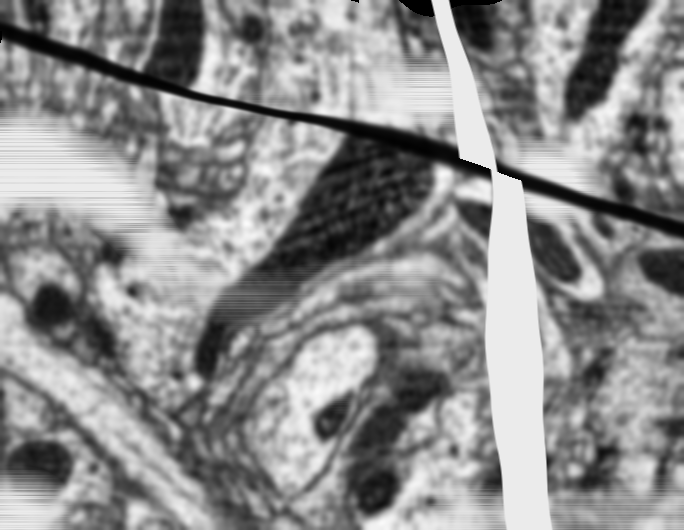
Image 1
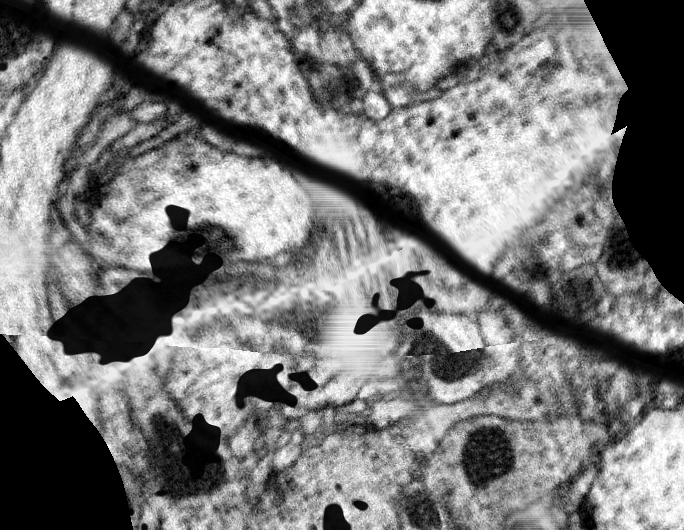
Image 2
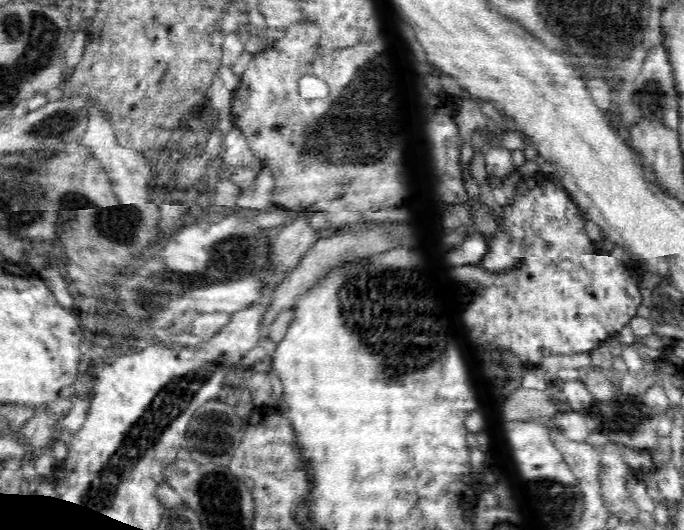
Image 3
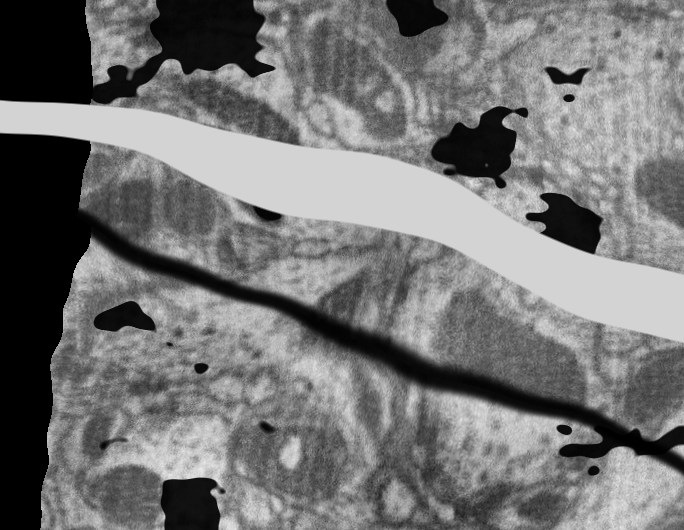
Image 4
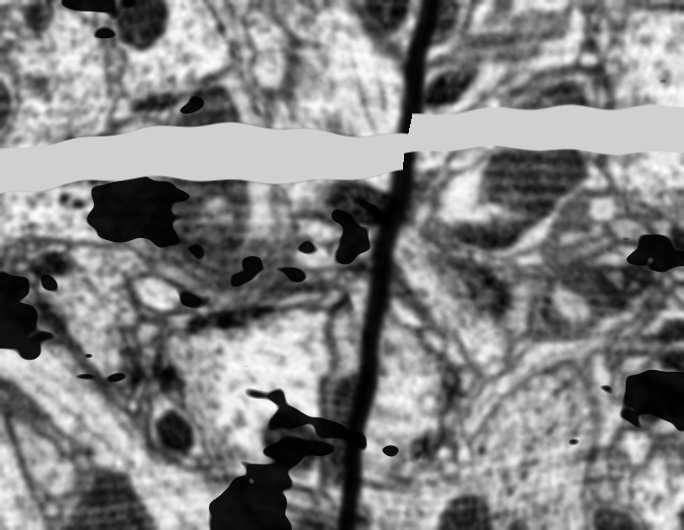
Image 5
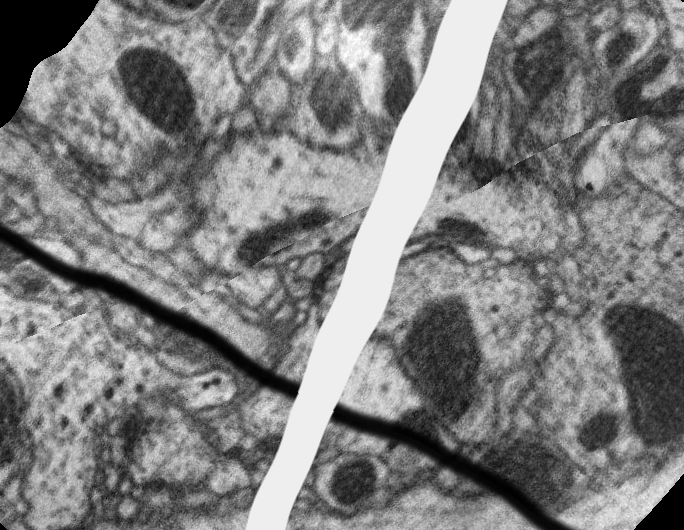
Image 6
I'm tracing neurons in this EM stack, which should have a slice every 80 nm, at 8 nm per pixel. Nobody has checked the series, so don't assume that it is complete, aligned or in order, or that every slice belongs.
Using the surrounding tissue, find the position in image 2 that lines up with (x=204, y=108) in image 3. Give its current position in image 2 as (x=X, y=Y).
(x=351, y=423)

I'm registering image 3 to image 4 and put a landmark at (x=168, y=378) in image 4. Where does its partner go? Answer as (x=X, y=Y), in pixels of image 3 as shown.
(x=457, y=473)

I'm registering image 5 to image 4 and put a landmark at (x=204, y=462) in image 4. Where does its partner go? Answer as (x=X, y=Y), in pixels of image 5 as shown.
(x=184, y=70)

